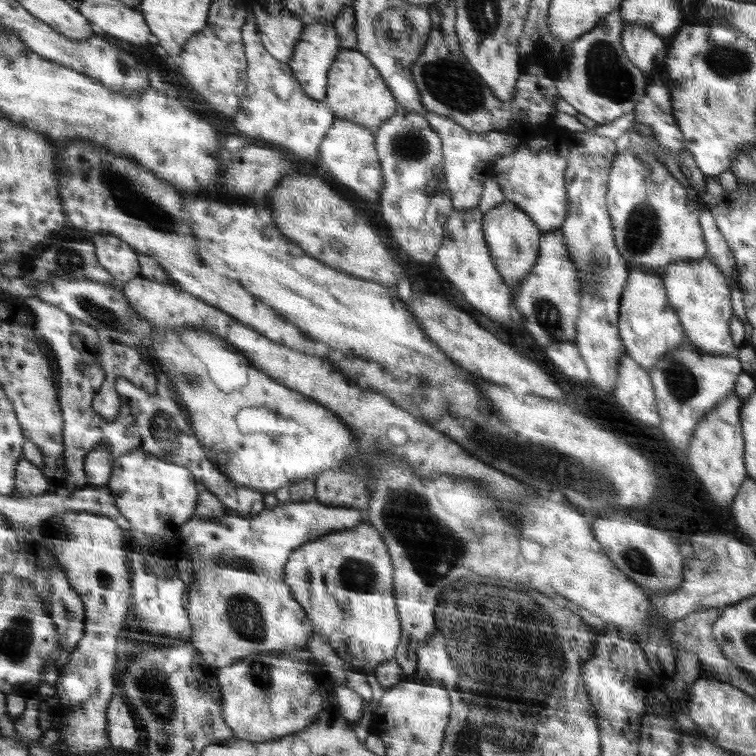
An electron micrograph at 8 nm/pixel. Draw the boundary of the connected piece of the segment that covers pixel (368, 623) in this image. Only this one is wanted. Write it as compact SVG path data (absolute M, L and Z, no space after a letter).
M364 519L356 528L328 533L305 547L299 547L286 564L283 580L305 608L314 629L326 639L338 657L362 669L360 672L367 676L374 667L394 659L396 646L400 642L401 628L394 601L392 570L392 557L382 535L370 521Z

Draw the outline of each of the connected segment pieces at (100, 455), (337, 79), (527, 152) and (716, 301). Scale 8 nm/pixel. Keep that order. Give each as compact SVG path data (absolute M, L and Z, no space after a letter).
M100 444L97 450L87 455L85 470L88 474L88 485L92 487L103 487L110 484L117 458L113 454L113 446Z
M344 49L342 56L334 59L334 72L330 72L330 96L326 92L324 102L329 104L334 115L370 128L378 128L400 110L378 69L369 57L356 49Z
M547 125L533 139L524 141L518 149L496 159L494 176L506 201L514 201L543 233L558 230L568 213L568 186L565 173L569 148L578 135L559 125Z
M703 257L698 261L678 261L670 263L666 270L660 275L664 281L669 302L676 311L681 327L684 329L688 341L706 353L712 355L730 355L736 350L736 342L732 342L732 304L730 304L730 286L726 282L726 276L720 274L722 271L710 258Z

